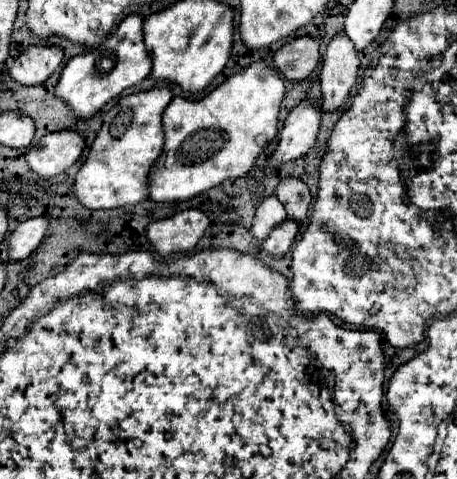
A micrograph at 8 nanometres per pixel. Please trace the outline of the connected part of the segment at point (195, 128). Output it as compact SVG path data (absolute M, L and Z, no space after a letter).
M253 63L241 73L231 75L227 81L223 81L217 89L213 89L199 101L175 97L163 113L165 145L163 153L159 155L147 177L149 199L155 203L189 201L227 179L243 177L255 165L259 153L263 153L277 135L277 115L283 95L285 95L283 79L265 63Z

